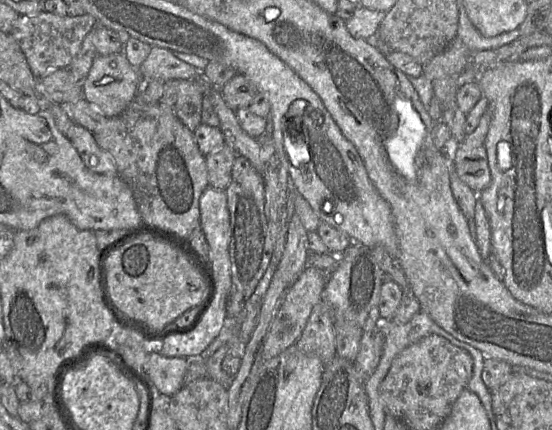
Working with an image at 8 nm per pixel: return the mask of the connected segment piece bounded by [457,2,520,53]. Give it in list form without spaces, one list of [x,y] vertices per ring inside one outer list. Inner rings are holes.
[[[459,2],[458,10],[459,24],[457,36],[472,53],[477,51],[498,49],[505,45],[511,44],[520,38],[518,30],[504,32],[493,37],[483,36],[468,18],[464,2]]]

